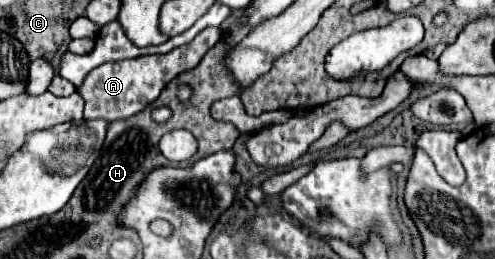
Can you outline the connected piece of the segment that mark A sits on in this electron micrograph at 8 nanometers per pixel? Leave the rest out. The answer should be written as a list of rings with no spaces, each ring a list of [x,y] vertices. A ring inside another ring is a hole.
[[[206,28],[202,30],[190,44],[184,44],[168,54],[158,54],[158,56],[140,56],[140,58],[132,58],[132,60],[120,60],[114,64],[104,64],[98,66],[96,70],[92,70],[88,74],[88,78],[84,78],[84,86],[74,88],[68,80],[60,78],[58,74],[52,78],[52,84],[48,86],[48,92],[56,94],[56,96],[70,96],[78,90],[78,94],[84,98],[84,118],[86,120],[122,120],[122,118],[130,118],[136,112],[144,110],[150,102],[154,102],[162,88],[174,80],[178,74],[192,70],[200,64],[200,60],[204,58],[204,54],[220,40],[220,30],[218,28]]]

